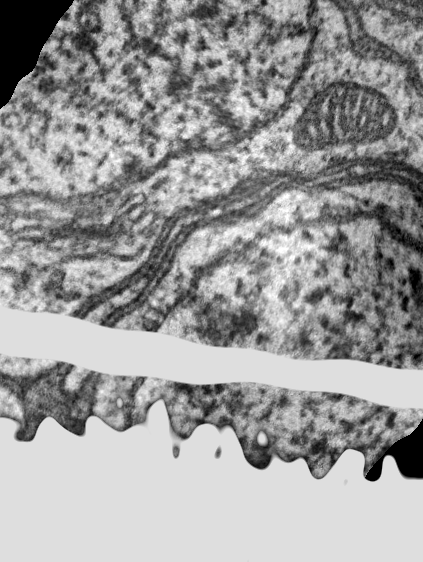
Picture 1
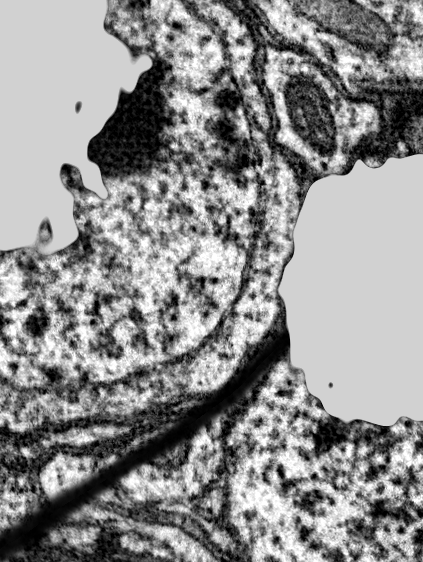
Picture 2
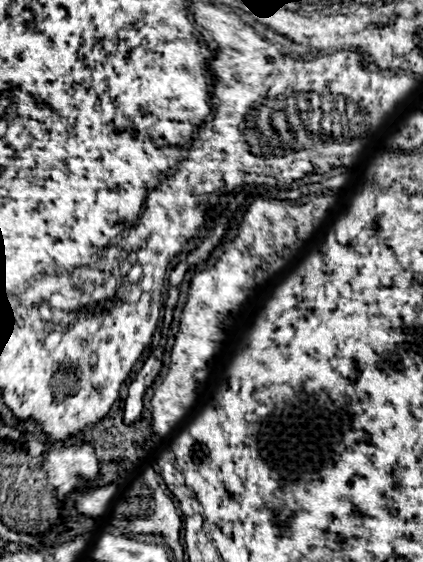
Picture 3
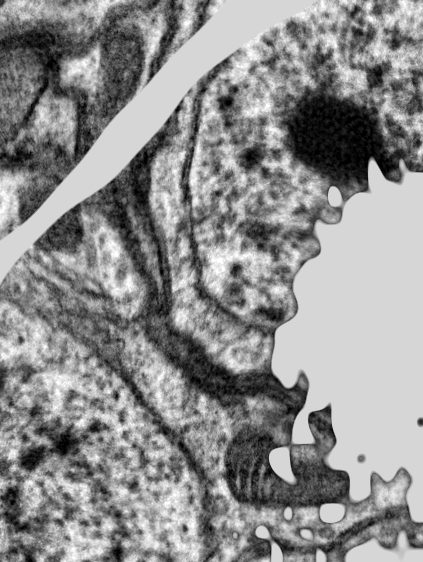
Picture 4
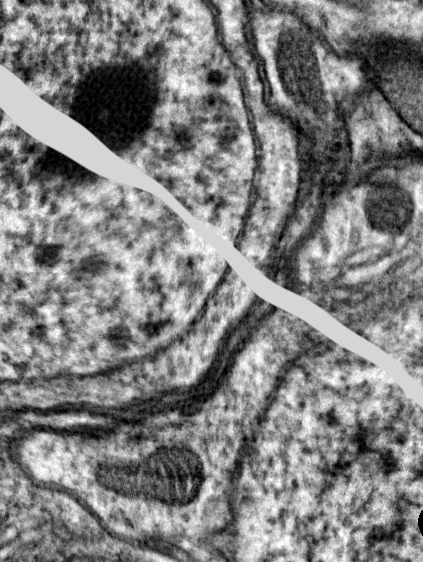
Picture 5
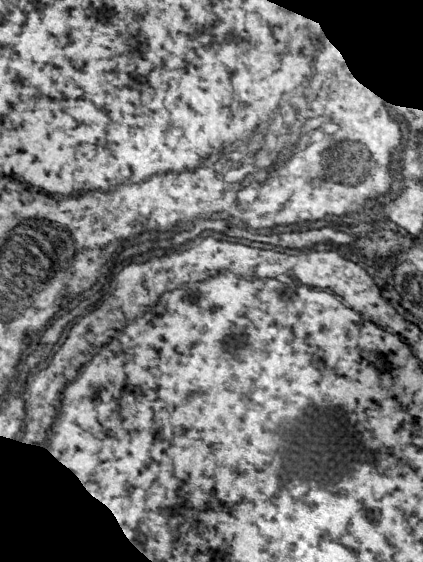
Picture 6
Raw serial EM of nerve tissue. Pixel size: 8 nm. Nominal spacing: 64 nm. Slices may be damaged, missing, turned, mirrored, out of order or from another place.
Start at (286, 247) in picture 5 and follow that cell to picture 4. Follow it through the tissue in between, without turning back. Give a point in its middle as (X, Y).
(147, 249)

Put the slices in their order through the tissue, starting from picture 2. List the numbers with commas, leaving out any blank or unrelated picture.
2, 5, 4, 6, 3, 1

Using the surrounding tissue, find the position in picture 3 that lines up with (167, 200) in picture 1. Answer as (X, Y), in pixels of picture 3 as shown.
(160, 255)

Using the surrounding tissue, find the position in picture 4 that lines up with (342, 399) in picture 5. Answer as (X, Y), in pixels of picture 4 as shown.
(87, 408)

